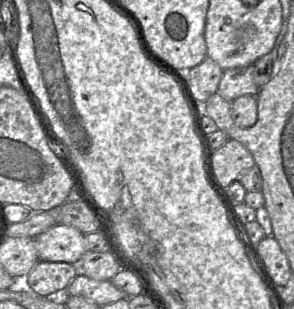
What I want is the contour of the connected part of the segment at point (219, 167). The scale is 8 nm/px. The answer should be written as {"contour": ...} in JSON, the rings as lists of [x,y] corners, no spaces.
{"contour":[[[229,139],[216,149],[212,158],[214,173],[224,187],[228,187],[255,165],[251,152],[239,141]]]}

